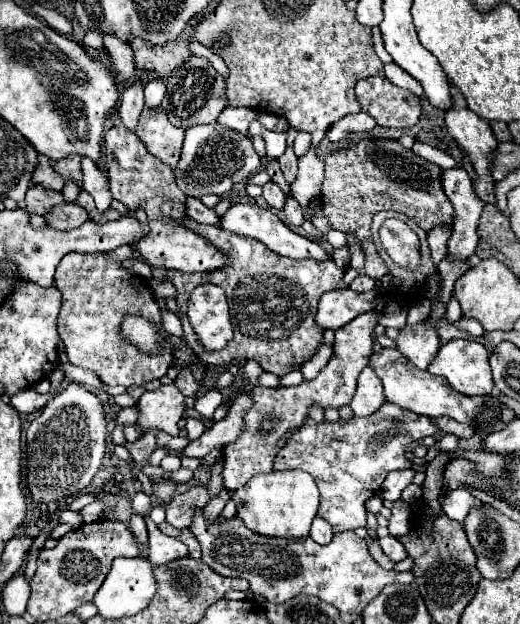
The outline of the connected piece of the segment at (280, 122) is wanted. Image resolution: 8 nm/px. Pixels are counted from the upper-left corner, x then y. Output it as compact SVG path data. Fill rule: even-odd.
M261 113L259 119L261 119L261 125L267 127L267 129L271 129L271 131L283 131L287 127L287 119L285 117L279 117L279 115Z

